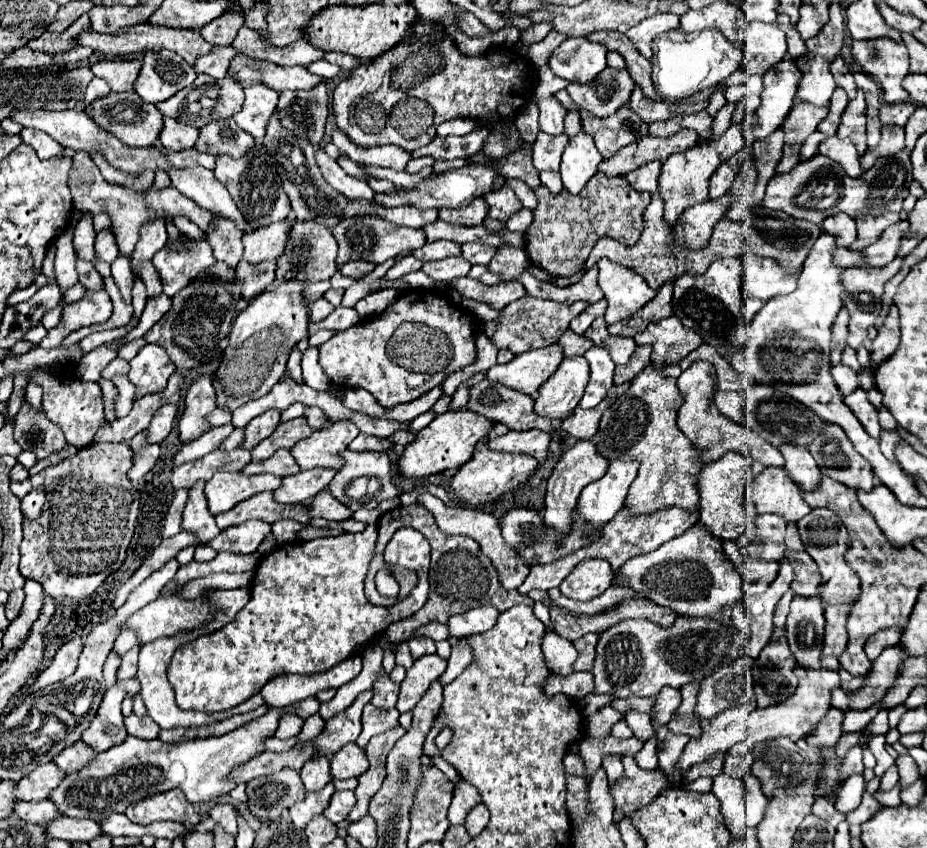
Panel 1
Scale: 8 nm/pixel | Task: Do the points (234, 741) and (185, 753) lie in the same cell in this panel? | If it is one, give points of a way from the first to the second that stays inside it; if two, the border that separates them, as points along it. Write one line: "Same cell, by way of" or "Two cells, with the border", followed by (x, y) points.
Same cell, by way of (209, 749)

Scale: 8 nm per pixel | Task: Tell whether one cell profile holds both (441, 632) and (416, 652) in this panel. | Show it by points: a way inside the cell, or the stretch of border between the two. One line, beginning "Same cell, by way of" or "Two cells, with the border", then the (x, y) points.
Two cells, with the border (414, 635), (425, 635), (436, 641)

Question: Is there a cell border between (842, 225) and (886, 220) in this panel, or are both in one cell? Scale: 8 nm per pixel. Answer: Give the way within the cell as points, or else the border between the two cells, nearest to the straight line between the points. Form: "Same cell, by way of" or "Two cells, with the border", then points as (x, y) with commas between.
Two cells, with the border (848, 248), (849, 246), (851, 246), (851, 244), (855, 241), (855, 238), (857, 237), (856, 222), (854, 218)

